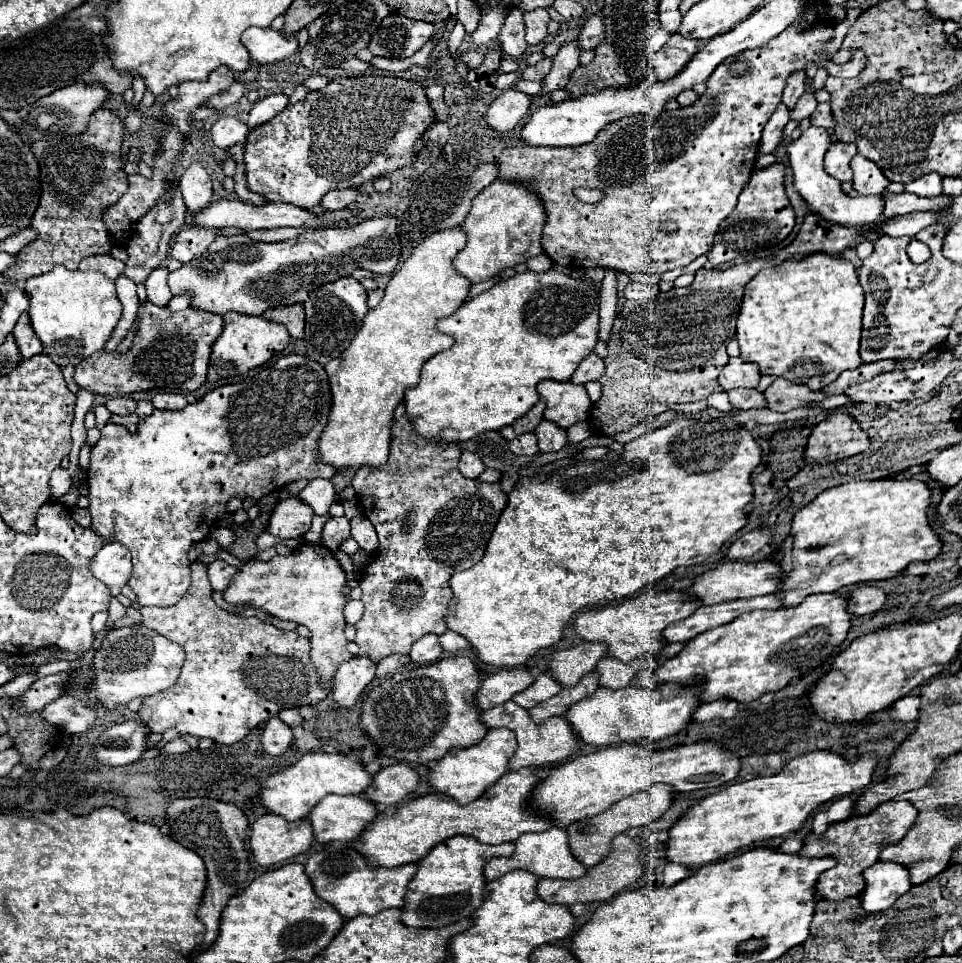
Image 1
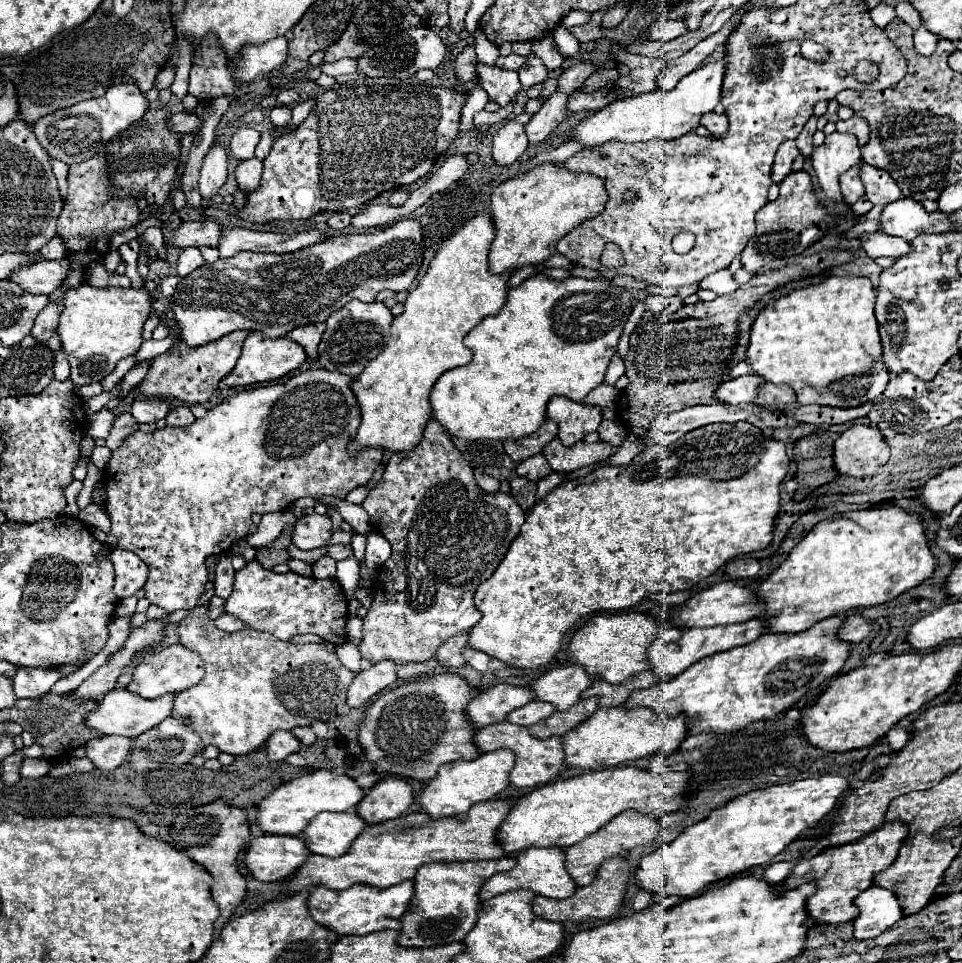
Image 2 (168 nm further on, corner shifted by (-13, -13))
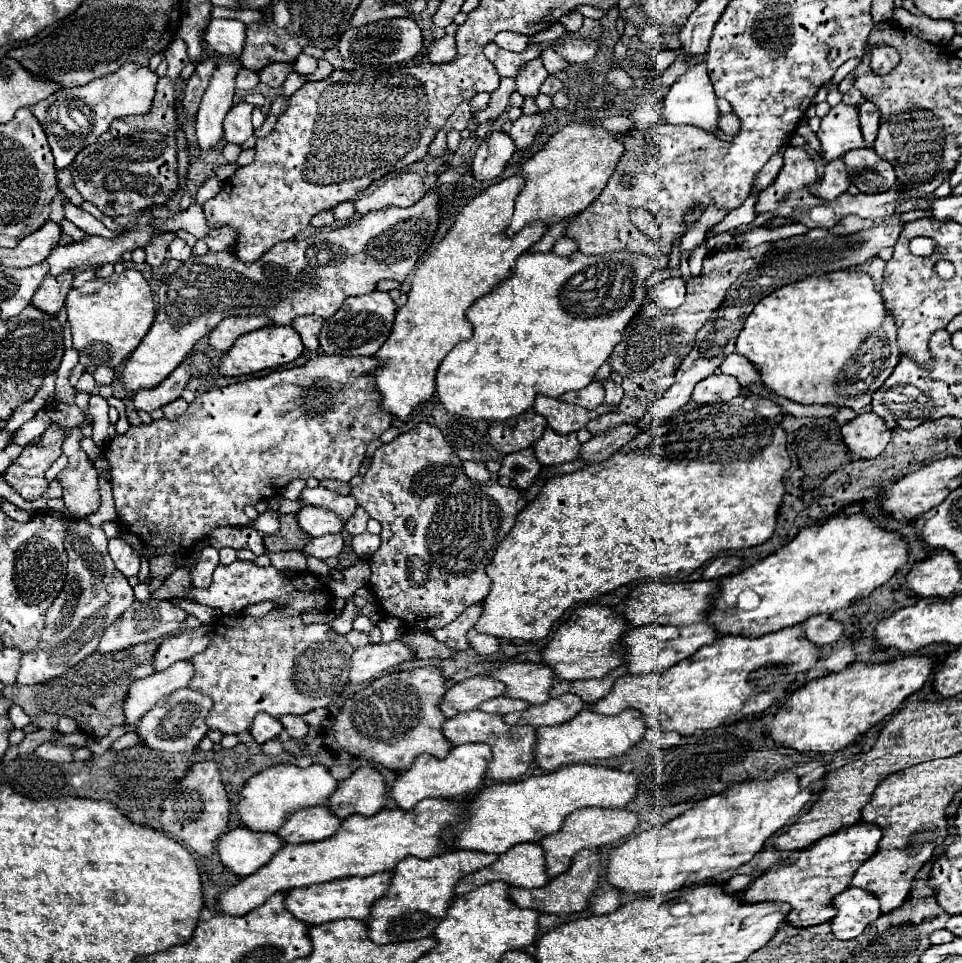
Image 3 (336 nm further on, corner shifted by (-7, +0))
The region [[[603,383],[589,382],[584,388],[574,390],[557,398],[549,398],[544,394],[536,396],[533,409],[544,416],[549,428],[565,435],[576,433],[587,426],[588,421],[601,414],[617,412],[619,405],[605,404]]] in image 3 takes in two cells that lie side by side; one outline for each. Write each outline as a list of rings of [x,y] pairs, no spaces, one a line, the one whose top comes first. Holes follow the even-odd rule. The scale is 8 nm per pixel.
[[[598,381],[589,382],[584,388],[565,393],[559,399],[591,410],[600,407],[604,403],[604,385]]]
[[[540,394],[536,396],[533,409],[544,416],[549,428],[554,429],[554,432],[560,435],[565,435],[582,430],[587,426],[588,421],[596,419],[601,414],[617,412],[619,405],[603,403],[600,407],[587,410],[587,408],[577,406],[577,404]]]

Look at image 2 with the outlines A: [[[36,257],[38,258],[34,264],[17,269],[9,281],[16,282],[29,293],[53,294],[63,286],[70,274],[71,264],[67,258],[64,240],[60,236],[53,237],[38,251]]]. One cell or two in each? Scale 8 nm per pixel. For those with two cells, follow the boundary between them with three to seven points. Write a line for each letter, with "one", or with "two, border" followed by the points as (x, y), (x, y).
A: two, border (37, 258), (52, 259), (66, 258)

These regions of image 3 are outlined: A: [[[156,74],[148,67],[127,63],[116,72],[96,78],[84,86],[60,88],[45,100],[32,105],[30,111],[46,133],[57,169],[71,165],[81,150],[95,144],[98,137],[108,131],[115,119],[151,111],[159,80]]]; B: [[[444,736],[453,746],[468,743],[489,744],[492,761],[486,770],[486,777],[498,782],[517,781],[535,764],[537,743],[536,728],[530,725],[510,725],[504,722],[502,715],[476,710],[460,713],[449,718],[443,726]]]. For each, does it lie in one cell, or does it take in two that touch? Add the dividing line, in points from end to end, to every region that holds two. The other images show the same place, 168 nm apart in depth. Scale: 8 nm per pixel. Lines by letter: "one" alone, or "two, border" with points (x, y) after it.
A: one
B: one

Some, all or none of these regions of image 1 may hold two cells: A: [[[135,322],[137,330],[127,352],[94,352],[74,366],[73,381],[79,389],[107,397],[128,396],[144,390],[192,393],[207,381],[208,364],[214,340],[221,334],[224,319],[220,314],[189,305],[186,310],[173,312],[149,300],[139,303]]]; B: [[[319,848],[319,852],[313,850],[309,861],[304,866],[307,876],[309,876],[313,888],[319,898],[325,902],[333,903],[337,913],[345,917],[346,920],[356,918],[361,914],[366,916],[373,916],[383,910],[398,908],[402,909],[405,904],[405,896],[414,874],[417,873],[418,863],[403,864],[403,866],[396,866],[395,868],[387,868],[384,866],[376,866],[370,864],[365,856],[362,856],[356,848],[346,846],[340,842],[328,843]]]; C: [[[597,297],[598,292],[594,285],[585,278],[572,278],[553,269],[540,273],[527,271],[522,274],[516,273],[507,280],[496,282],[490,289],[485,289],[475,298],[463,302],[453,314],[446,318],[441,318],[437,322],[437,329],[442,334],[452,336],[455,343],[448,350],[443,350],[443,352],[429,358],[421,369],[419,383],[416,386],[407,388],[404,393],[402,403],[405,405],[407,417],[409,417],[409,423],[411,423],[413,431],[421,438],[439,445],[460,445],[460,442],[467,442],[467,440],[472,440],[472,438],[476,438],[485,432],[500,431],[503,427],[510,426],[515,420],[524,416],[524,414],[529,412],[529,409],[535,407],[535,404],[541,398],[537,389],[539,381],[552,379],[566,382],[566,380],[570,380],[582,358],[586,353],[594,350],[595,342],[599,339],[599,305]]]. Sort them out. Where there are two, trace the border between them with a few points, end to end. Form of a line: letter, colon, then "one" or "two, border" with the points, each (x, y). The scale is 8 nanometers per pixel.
A: one
B: one
C: one

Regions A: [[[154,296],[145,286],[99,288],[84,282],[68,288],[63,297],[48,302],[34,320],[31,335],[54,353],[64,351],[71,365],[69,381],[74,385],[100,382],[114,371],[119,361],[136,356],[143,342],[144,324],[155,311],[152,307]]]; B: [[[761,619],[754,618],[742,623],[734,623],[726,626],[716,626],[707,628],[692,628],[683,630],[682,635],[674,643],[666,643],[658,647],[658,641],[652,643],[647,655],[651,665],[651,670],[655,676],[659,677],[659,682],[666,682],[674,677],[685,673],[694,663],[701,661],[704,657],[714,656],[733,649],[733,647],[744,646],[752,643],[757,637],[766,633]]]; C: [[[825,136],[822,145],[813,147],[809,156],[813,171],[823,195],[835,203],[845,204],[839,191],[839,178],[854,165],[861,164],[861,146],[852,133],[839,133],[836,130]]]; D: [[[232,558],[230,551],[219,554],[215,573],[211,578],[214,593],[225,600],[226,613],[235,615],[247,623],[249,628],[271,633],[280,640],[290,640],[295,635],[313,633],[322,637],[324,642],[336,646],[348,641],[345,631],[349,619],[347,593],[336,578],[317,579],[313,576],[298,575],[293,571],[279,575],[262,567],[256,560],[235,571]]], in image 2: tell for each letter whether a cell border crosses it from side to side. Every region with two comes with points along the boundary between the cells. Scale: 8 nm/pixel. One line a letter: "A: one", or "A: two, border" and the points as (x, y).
A: two, border (60, 298), (62, 309), (55, 331), (59, 337), (61, 349)
B: one
C: one
D: two, border (235, 571), (231, 593), (225, 600)

